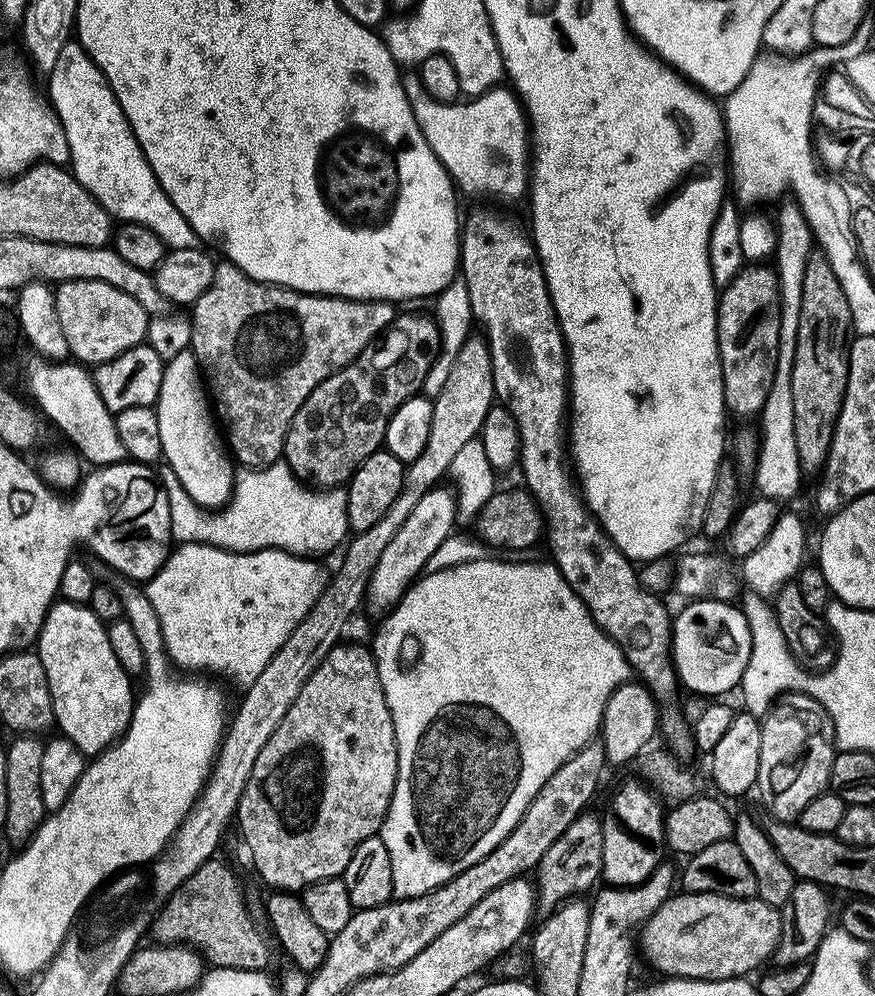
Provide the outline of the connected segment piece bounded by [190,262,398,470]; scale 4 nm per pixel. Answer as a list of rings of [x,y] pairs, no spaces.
[[[217,263],[213,284],[198,298],[190,312],[193,326],[190,349],[200,363],[207,391],[235,461],[248,470],[279,463],[293,418],[306,398],[314,394],[328,376],[342,371],[369,351],[387,333],[397,315],[397,305],[381,300],[309,296],[307,292],[296,292],[293,288],[279,288],[277,284],[252,280],[234,263]]]

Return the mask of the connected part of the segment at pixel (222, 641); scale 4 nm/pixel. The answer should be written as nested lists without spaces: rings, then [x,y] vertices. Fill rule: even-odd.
[[[184,544],[179,545],[168,557],[162,570],[145,587],[145,596],[158,614],[159,624],[162,626],[165,652],[177,669],[188,670],[190,674],[204,674],[200,672],[214,672],[222,674],[232,680],[241,691],[251,689],[261,674],[271,664],[271,660],[278,655],[286,645],[289,638],[295,634],[305,619],[310,616],[324,588],[322,574],[311,559],[294,556],[286,551],[278,551],[271,548],[268,551],[256,551],[247,553],[227,552],[222,548],[210,547],[208,544]]]

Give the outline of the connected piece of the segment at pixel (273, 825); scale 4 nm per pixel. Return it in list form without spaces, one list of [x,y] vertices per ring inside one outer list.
[[[341,642],[330,650],[326,660],[318,666],[310,680],[302,687],[301,694],[291,706],[286,718],[282,720],[282,724],[278,726],[277,732],[270,738],[270,742],[266,743],[266,748],[262,750],[258,762],[254,765],[253,776],[245,788],[245,793],[242,794],[238,825],[240,824],[240,832],[244,835],[244,844],[252,855],[252,864],[256,867],[257,874],[269,884],[269,889],[300,894],[305,888],[318,882],[339,880],[350,866],[350,858],[354,858],[358,846],[383,833],[398,782],[398,742],[394,730],[394,718],[386,702],[386,690],[382,690],[380,666],[373,649],[368,648],[363,648],[360,644]]]

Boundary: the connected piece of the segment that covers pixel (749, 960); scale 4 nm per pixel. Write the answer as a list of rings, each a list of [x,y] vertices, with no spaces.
[[[709,892],[676,894],[649,918],[646,927],[639,933],[638,944],[642,956],[644,952],[645,958],[661,972],[661,977],[678,980],[743,980],[751,977],[751,972],[759,973],[765,967],[763,964],[775,957],[786,927],[785,917],[780,917],[780,914],[779,907],[759,898],[739,900]]]

